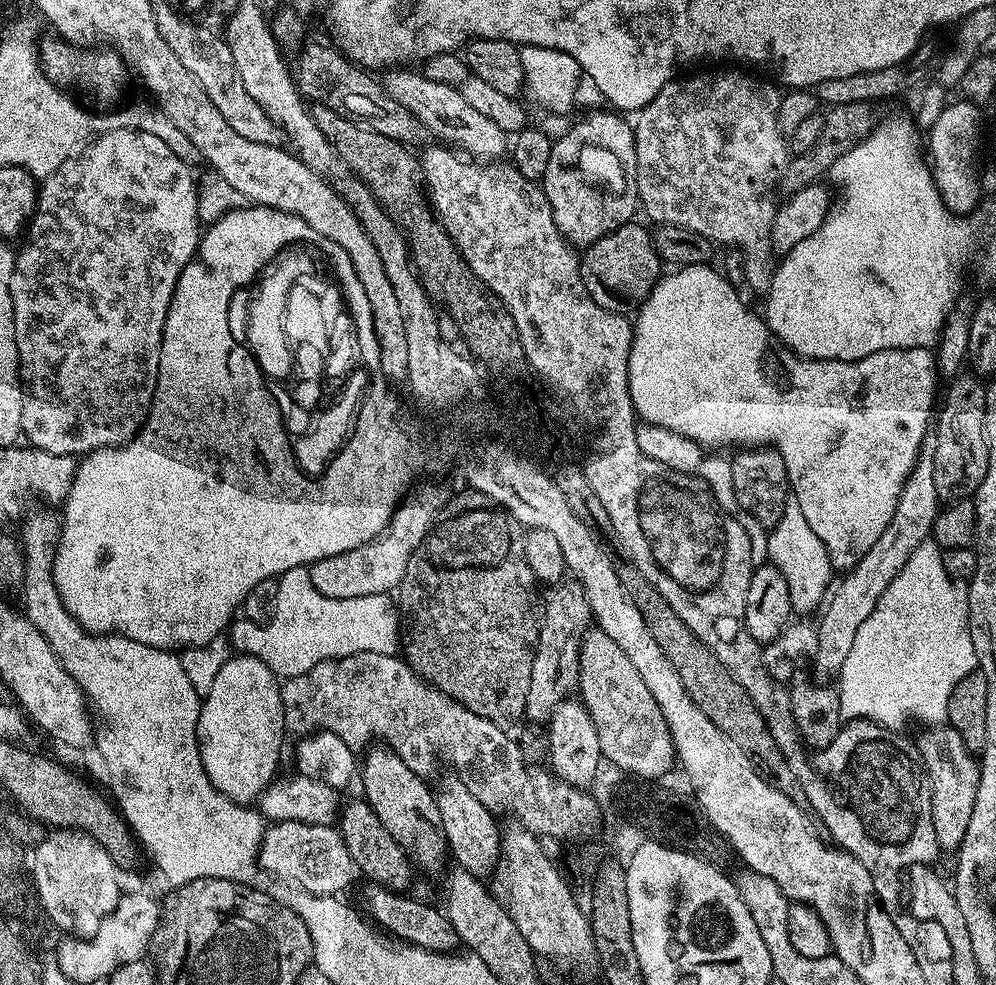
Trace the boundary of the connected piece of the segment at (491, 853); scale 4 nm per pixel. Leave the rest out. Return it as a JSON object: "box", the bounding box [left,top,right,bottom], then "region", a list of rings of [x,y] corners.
{"box":[435,775,501,877],"region":[[[459,775],[448,776],[441,786],[440,792],[435,793],[436,819],[443,832],[447,851],[456,859],[455,863],[465,868],[471,876],[486,877],[488,872],[495,869],[500,859],[501,829],[496,829],[496,822],[492,818],[493,813],[474,794],[468,792],[463,779]]]}

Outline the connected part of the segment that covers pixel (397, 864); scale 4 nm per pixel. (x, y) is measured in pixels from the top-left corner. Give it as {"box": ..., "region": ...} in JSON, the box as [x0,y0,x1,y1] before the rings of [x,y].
{"box":[338,798,413,894],"region":[[[357,798],[349,804],[347,801],[340,809],[338,829],[361,877],[365,876],[373,885],[383,885],[389,892],[404,894],[411,889],[408,887],[412,884],[413,865],[410,863],[409,853],[392,837],[390,830],[386,830],[386,826],[378,822],[367,800]]]}

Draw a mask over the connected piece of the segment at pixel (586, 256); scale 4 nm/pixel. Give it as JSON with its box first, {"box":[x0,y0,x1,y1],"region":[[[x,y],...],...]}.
{"box":[580,223,662,314],"region":[[[636,223],[624,224],[598,242],[587,245],[580,256],[580,273],[586,290],[590,298],[608,312],[628,314],[639,309],[662,275],[662,261],[656,252],[653,233]]]}

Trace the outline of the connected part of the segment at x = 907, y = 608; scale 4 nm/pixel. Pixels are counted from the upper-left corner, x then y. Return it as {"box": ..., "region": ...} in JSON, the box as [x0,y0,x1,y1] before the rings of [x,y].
{"box":[838,542,977,730],"region":[[[925,542],[913,550],[909,560],[902,566],[901,572],[890,582],[888,588],[882,594],[880,601],[877,602],[876,609],[859,626],[856,641],[850,649],[850,654],[846,655],[845,664],[841,666],[838,675],[838,681],[840,681],[840,684],[838,683],[840,706],[845,713],[859,714],[876,724],[881,724],[883,728],[899,730],[908,719],[918,719],[926,722],[925,725],[936,726],[947,717],[948,706],[946,702],[950,698],[956,683],[962,678],[966,678],[966,674],[977,671],[977,668],[976,651],[970,647],[968,639],[968,593],[962,590],[961,585],[953,580],[952,575],[946,570],[944,552],[935,543]]]}

